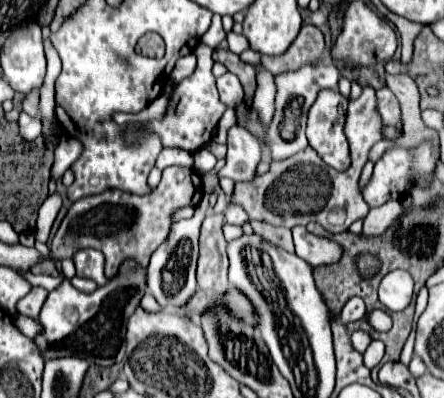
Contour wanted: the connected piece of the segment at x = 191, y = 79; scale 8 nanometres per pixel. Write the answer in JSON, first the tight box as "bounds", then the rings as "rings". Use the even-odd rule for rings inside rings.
{"bounds":[125,43,227,153],"rings":[[[199,43],[195,47],[197,69],[193,71],[193,75],[185,77],[181,83],[177,83],[173,87],[173,97],[171,97],[173,105],[171,105],[171,109],[167,109],[165,119],[151,119],[151,121],[139,123],[137,127],[127,127],[125,129],[125,143],[127,145],[133,145],[135,141],[153,133],[161,139],[165,149],[181,149],[181,151],[187,151],[187,153],[195,153],[211,141],[213,131],[215,131],[221,115],[227,109],[219,101],[219,95],[217,95],[217,89],[215,89],[215,77],[211,73],[211,67],[213,67],[211,53],[213,53],[213,49],[209,49],[203,43]]]}

